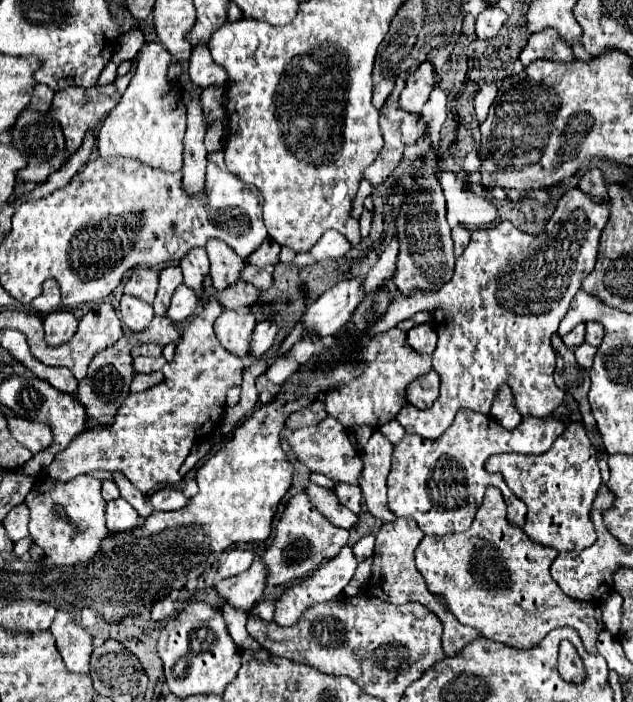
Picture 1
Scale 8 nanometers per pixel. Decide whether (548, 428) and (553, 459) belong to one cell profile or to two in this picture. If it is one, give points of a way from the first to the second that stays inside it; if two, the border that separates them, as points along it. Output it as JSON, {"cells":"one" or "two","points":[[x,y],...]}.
{"cells":"two","points":[[498,455],[540,455],[545,453],[545,451],[548,451],[553,446],[557,437],[560,437],[561,433],[567,428],[567,423]]}

